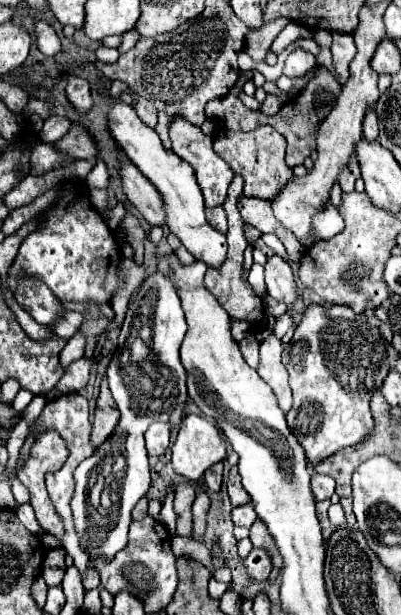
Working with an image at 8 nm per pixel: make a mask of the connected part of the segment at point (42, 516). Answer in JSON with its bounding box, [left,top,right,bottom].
[18,431,68,539]

